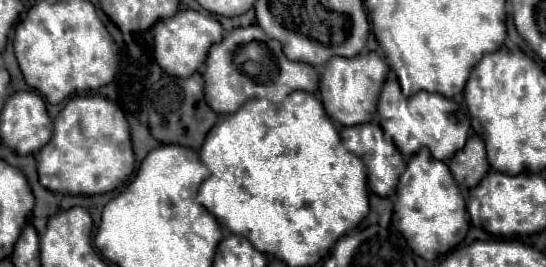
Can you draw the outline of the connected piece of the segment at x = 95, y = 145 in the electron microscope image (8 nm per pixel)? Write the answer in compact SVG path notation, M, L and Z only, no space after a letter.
M77 96L59 112L53 138L39 152L39 182L61 194L103 194L115 190L133 172L129 124L117 104L101 96Z

